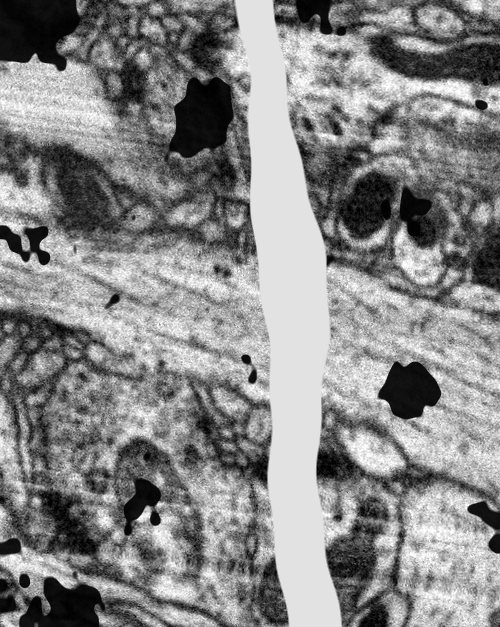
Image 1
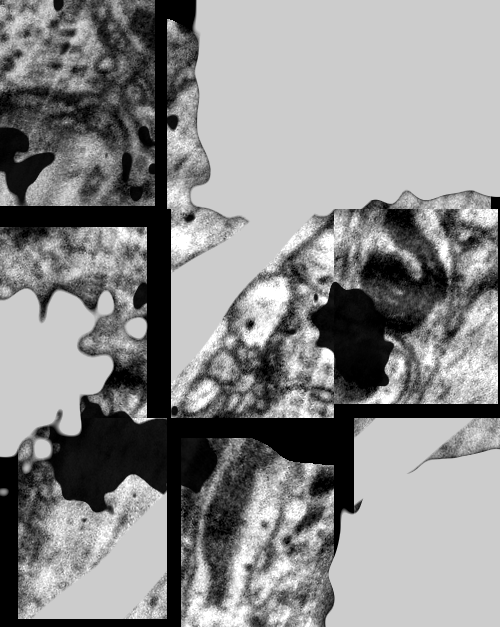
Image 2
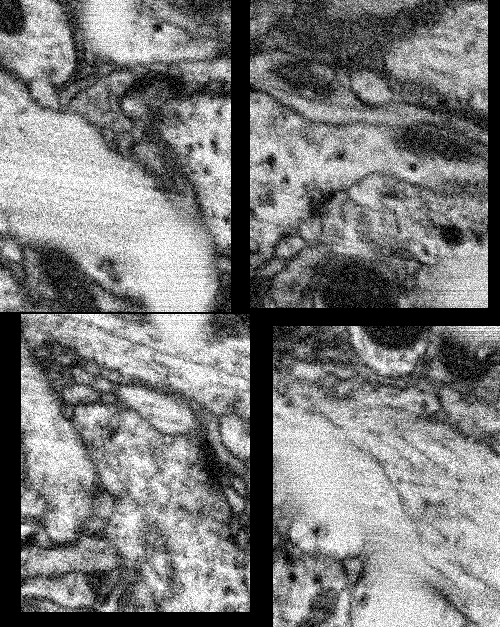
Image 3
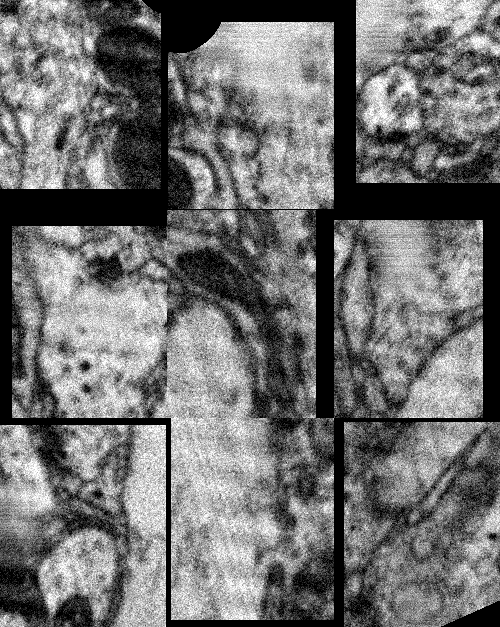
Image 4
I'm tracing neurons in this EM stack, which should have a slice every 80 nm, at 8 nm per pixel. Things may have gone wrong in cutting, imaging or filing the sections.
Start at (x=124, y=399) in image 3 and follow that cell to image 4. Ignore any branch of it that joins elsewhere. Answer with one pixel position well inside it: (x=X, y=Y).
(x=357, y=304)

